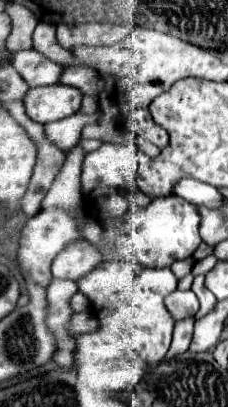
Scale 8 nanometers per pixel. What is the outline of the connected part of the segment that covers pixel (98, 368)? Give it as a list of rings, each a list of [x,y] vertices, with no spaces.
[[[128,261],[100,263],[88,277],[78,279],[80,293],[84,293],[100,323],[98,331],[74,337],[74,365],[78,379],[106,391],[126,391],[142,381],[144,375],[158,367],[158,361],[168,353],[174,323],[166,313],[164,297],[178,285],[176,275],[166,269],[142,267]]]

